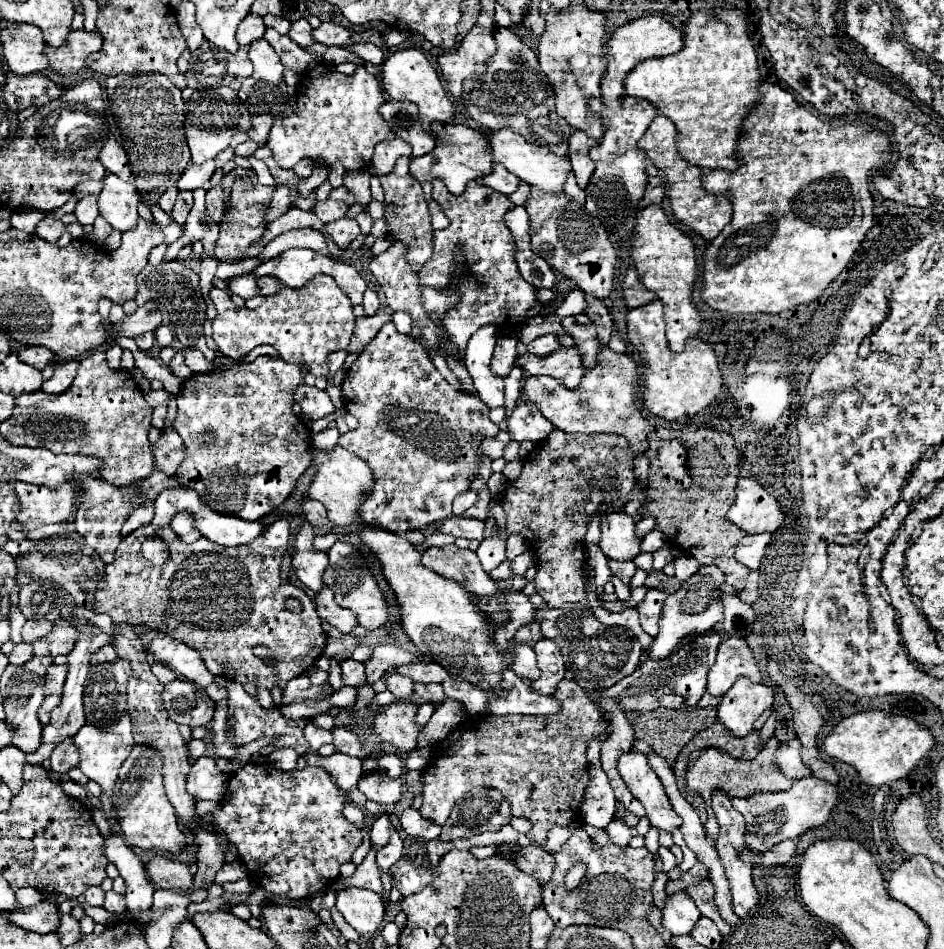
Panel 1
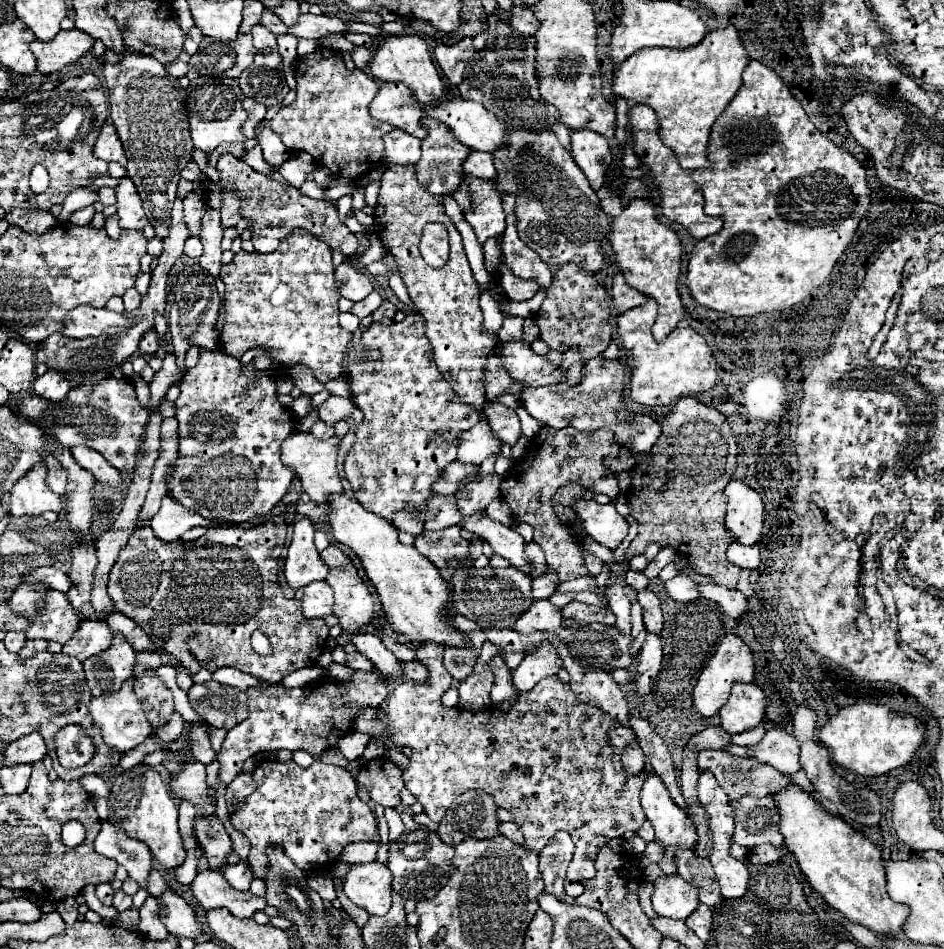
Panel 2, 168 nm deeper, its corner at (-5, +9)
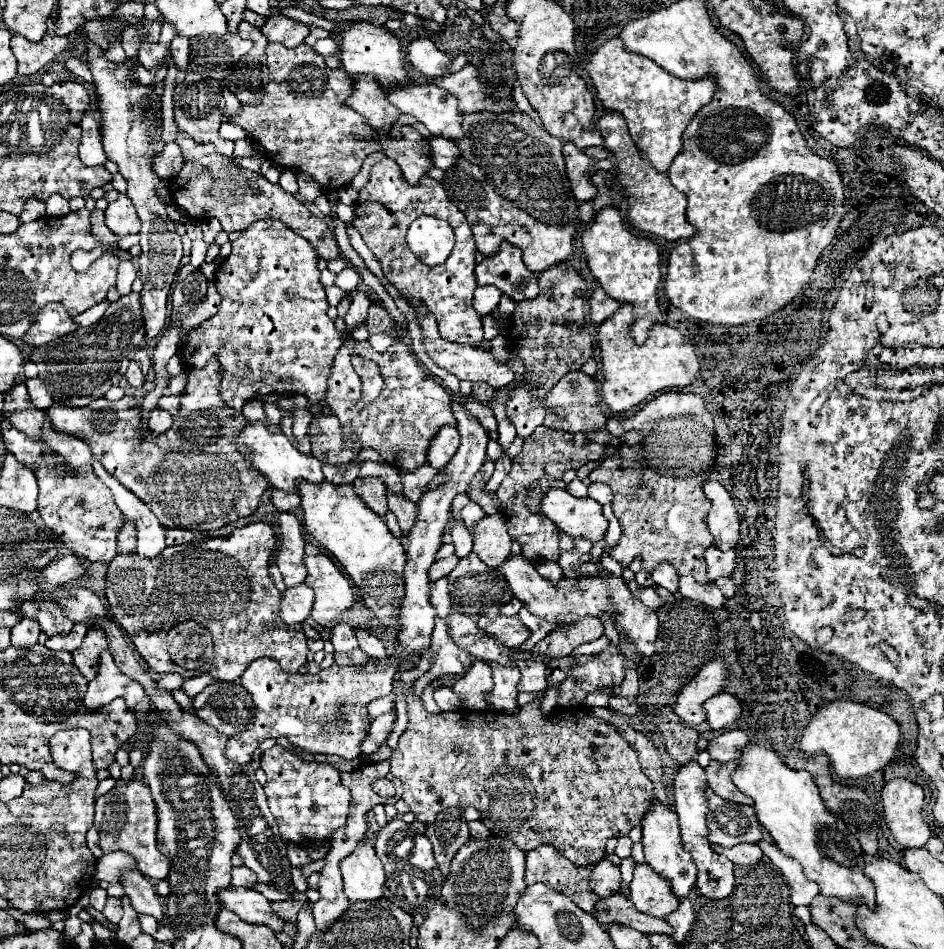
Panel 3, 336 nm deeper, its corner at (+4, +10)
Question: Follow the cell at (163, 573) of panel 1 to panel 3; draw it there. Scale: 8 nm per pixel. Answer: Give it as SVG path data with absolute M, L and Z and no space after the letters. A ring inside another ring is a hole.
M257 522L257 524L249 524L245 528L239 528L235 530L231 536L227 538L203 538L199 542L191 542L191 544L181 544L181 546L169 546L165 548L155 560L145 560L137 554L117 554L115 560L111 560L109 564L109 570L107 570L107 600L109 600L109 614L111 618L127 632L127 636L131 638L135 650L141 654L141 658L145 660L145 664L149 666L149 670L157 672L157 674L167 674L167 672L175 672L175 674L181 674L183 678L193 678L193 676L201 676L201 674L209 674L213 676L215 680L223 680L223 682L233 682L237 678L243 676L243 672L247 670L247 666L257 660L257 658L263 658L263 656L271 656L275 658L281 668L285 672L299 672L299 668L307 662L307 638L301 630L297 632L289 632L287 628L283 628L281 620L279 620L279 600L281 600L281 592L275 588L267 568L269 568L269 556L275 548L275 534L273 530L263 524L263 522Z

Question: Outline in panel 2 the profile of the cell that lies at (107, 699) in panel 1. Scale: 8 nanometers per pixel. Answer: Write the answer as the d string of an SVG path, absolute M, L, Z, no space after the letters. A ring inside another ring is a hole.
M120 633L114 635L112 645L104 653L90 657L82 663L92 697L116 693L122 683L134 675L134 663L136 655L132 645Z

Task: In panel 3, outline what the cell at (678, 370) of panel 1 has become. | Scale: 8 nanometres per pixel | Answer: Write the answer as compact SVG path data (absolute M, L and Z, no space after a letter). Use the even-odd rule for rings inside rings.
M623 304L613 316L609 316L599 326L597 332L597 344L601 350L601 370L603 370L601 396L611 410L631 410L633 406L669 388L689 386L695 380L695 372L699 372L697 354L691 344L683 342L679 330L667 324L653 324L647 342L643 346L637 346L629 334L631 320L633 320L633 308L629 308L629 304Z

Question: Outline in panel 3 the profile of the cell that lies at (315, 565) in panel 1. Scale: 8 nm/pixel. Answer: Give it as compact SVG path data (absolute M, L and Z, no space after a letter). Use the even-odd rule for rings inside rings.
M287 512L279 516L277 524L279 524L279 540L281 540L277 552L277 566L283 574L283 582L287 584L287 588L291 588L303 584L307 576L307 568L303 564L303 556L305 556L303 524L295 514L287 514Z

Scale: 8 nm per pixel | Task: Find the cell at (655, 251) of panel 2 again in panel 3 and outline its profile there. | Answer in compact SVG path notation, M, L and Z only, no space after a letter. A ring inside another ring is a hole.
M603 208L601 212L597 212L595 220L585 230L581 240L585 248L587 266L593 278L607 292L607 296L633 306L631 336L637 344L643 344L647 340L649 328L653 326L653 316L661 316L657 304L657 284L661 280L657 244L647 238L633 236L633 232L625 226L621 214L615 208Z

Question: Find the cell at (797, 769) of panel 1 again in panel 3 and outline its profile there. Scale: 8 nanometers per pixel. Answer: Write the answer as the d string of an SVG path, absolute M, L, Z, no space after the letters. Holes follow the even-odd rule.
M727 730L707 742L707 752L711 760L737 760L739 752L747 746L749 736L743 730Z

